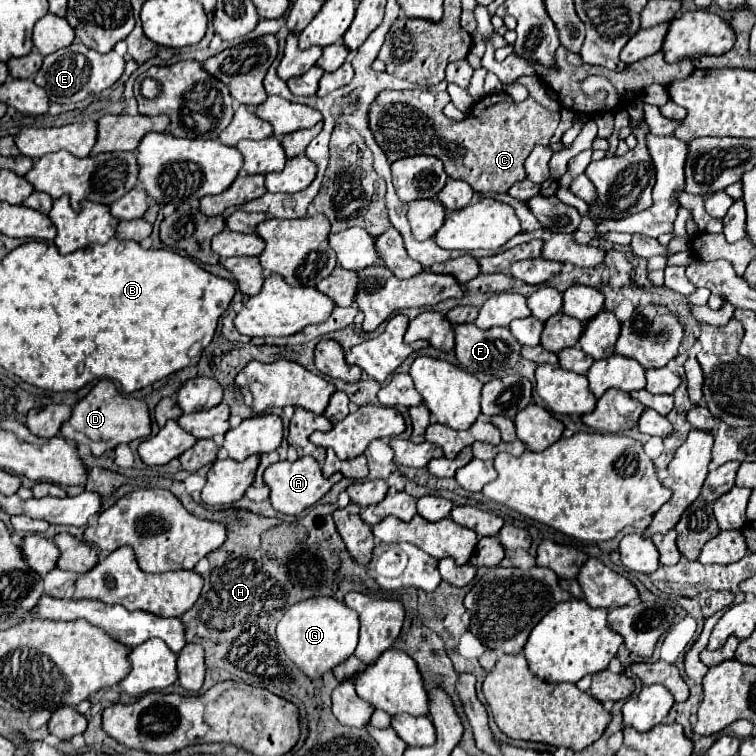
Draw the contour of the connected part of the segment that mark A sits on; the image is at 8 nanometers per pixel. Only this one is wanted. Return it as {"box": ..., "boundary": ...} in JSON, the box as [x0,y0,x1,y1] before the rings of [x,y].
{"box":[265,456,343,514],"boundary":[[[303,456],[303,458],[297,458],[295,462],[277,462],[277,464],[271,464],[267,470],[265,470],[265,482],[267,486],[271,488],[271,504],[277,512],[283,512],[283,514],[301,514],[305,508],[313,506],[321,496],[325,496],[329,492],[329,488],[333,484],[337,484],[339,480],[343,478],[341,472],[333,474],[331,478],[325,478],[321,474],[321,468],[319,464],[315,462],[315,458],[311,456]]]}

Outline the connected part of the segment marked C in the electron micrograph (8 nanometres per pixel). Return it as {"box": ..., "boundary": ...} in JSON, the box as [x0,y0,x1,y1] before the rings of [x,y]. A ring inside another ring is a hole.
{"box":[369,90,560,194],"boundary":[[[385,90],[371,106],[369,128],[389,162],[415,154],[437,156],[449,178],[467,182],[479,194],[507,192],[515,182],[526,178],[525,160],[529,152],[536,145],[549,147],[560,122],[560,111],[543,108],[531,96],[515,102],[505,92],[487,94],[463,122],[449,120],[443,114],[445,104],[447,92]]]}

